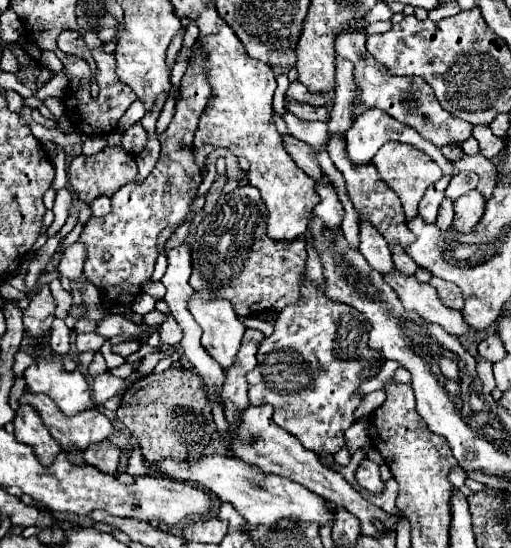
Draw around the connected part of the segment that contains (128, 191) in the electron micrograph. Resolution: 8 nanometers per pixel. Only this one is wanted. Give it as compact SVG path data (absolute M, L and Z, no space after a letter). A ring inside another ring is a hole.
M196 54L194 62L186 70L182 78L182 98L176 104L176 116L168 124L168 128L158 136L162 144L160 160L152 174L142 184L126 184L122 186L110 200L112 212L102 218L90 218L80 236L80 242L88 250L88 260L84 264L84 274L94 282L104 300L118 304L132 304L138 292L142 290L142 282L150 280L154 272L154 264L158 258L156 240L158 234L176 222L182 222L190 210L190 204L196 196L196 190L202 182L202 174L194 162L194 156L186 146L194 142L194 130L198 126L198 118L206 108L210 98L210 84L206 80L206 70L202 68L204 58ZM104 252L110 252L110 260L104 262Z

